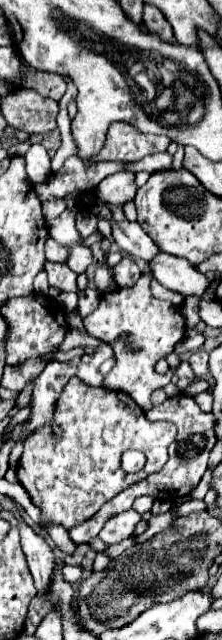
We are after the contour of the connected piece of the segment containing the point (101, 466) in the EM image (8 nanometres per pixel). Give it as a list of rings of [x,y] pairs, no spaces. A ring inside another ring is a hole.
[[[71,378],[65,384],[65,388],[55,404],[53,424],[63,428],[63,436],[59,440],[53,440],[49,424],[43,428],[37,428],[23,440],[23,456],[17,464],[17,478],[19,478],[21,486],[27,490],[27,494],[31,496],[31,502],[41,510],[41,526],[43,528],[47,524],[59,524],[59,526],[65,526],[67,530],[75,528],[81,522],[89,520],[93,514],[97,514],[97,510],[105,502],[115,498],[119,492],[123,492],[125,488],[129,488],[131,484],[143,480],[143,478],[147,478],[149,474],[159,472],[167,462],[167,448],[177,436],[177,428],[171,422],[149,422],[145,418],[143,410],[133,402],[133,398],[129,398],[129,394],[117,392],[117,390],[93,388],[93,386],[87,386],[85,382],[81,382],[79,378]],[[129,448],[145,452],[147,464],[141,472],[127,474],[121,468],[121,454]]]

